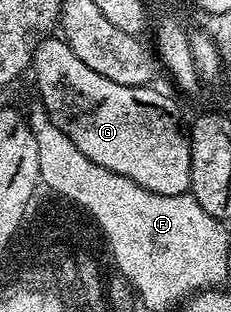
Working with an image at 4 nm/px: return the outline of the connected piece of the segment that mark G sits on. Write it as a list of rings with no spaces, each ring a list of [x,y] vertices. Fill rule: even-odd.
[[[56,37],[42,38],[36,46],[32,57],[31,75],[35,77],[35,83],[41,97],[40,104],[45,110],[48,120],[51,121],[57,130],[61,130],[65,136],[74,143],[83,155],[91,162],[97,163],[99,166],[105,167],[114,173],[120,174],[122,177],[129,178],[130,181],[137,182],[139,186],[145,187],[157,194],[173,195],[186,193],[191,186],[191,150],[190,142],[186,134],[181,133],[179,127],[179,109],[176,103],[167,95],[155,90],[152,86],[129,86],[125,84],[114,83],[113,80],[105,78],[103,75],[98,75],[97,71],[93,71],[91,67],[85,65],[74,55],[72,48],[69,47],[62,38]]]

